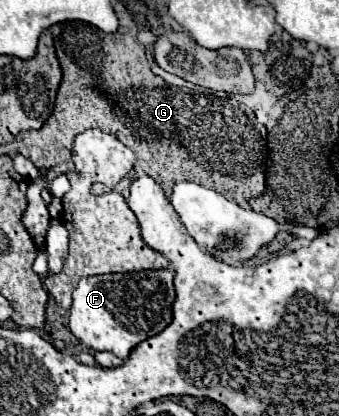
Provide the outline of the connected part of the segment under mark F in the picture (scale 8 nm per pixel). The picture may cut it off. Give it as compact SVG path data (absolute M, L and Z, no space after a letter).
M142 270L128 274L102 274L82 278L72 292L72 334L96 352L108 350L118 358L126 360L130 350L138 342L158 334L170 324L174 302L172 278L174 270Z

